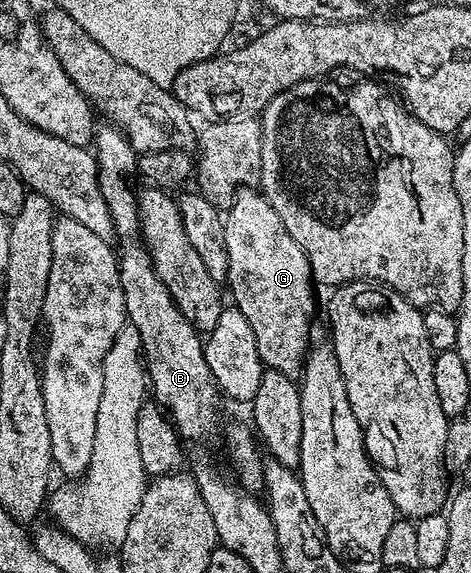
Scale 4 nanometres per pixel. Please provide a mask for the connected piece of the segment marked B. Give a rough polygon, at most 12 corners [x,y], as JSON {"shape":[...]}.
{"shape":[[95,133],[97,185],[121,236],[125,316],[152,396],[182,442],[217,431],[202,334],[139,236],[139,154]]}

